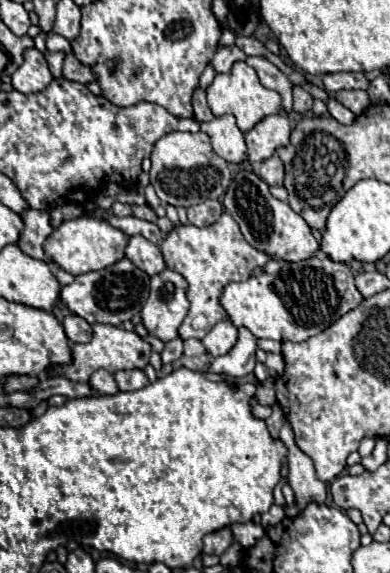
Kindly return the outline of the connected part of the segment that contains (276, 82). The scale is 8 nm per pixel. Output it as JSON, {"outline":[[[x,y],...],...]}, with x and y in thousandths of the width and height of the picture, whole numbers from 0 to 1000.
{"outline":[[[633,99],[628,110],[644,113],[659,124],[669,145],[685,155],[700,155],[700,159],[710,159],[721,166],[726,190],[746,194],[751,190],[751,166],[746,166],[751,145],[741,141],[741,134],[721,120],[710,120],[695,106],[685,106],[679,99]]]}

